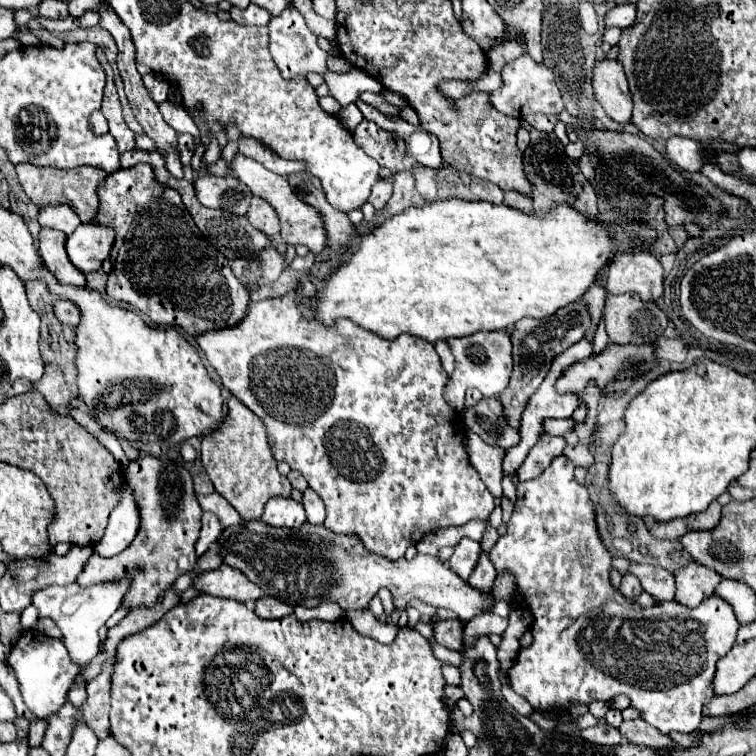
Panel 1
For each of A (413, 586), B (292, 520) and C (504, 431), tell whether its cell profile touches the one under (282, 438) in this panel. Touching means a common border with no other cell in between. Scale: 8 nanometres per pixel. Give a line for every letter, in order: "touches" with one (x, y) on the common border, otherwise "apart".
A: touches (362, 543)
B: apart
C: touches (463, 422)

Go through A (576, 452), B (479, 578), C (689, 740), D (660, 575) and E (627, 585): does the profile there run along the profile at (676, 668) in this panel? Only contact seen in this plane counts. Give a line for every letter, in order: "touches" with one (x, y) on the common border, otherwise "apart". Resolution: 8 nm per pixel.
A: touches (569, 459)
B: touches (492, 561)
C: touches (682, 732)
D: touches (665, 601)
E: touches (621, 592)

